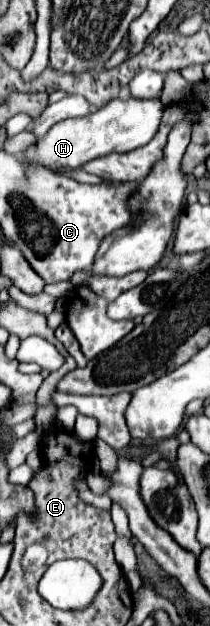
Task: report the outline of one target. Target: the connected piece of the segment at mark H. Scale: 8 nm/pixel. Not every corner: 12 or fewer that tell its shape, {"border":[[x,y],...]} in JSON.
{"border":[[159,99],[57,123],[23,159],[59,173],[147,145]]}

